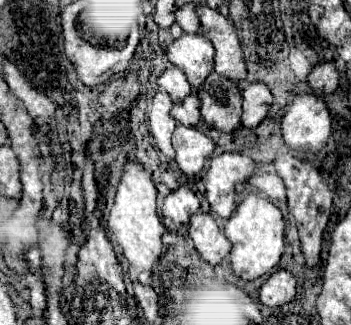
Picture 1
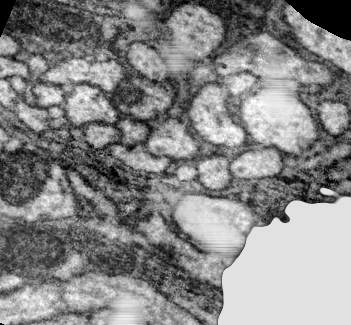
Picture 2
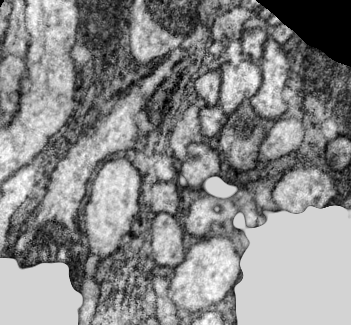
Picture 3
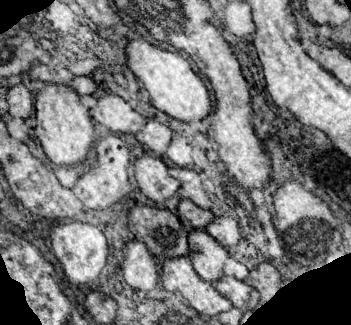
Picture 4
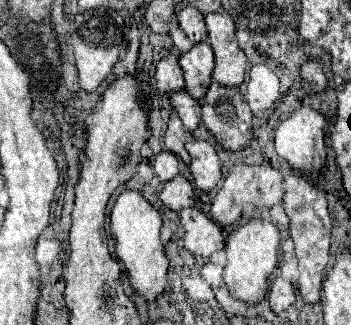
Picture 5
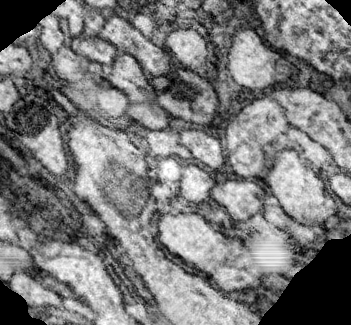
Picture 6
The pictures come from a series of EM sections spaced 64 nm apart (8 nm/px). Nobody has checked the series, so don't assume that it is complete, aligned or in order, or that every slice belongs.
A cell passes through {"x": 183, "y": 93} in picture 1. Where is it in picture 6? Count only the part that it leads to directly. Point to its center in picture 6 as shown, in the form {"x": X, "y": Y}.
{"x": 114, "y": 102}

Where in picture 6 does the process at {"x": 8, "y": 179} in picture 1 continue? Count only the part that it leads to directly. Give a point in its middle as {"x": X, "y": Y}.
{"x": 23, "y": 287}

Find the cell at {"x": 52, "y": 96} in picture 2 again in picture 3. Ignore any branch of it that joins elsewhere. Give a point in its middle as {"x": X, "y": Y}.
{"x": 252, "y": 42}

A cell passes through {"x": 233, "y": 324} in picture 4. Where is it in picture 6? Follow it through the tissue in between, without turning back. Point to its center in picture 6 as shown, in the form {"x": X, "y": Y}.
{"x": 93, "y": 23}

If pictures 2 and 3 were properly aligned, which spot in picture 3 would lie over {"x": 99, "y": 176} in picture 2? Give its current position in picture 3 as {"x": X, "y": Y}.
{"x": 168, "y": 85}

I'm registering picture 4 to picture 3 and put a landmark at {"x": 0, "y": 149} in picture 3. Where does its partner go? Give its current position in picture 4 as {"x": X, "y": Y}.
{"x": 280, "y": 21}

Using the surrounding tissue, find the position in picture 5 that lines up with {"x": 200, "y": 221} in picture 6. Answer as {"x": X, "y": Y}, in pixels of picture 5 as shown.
{"x": 154, "y": 222}

